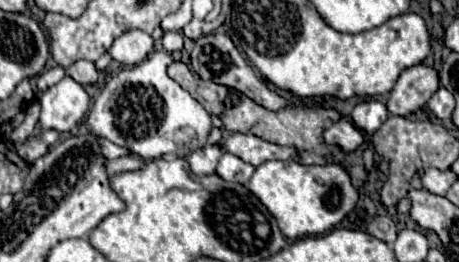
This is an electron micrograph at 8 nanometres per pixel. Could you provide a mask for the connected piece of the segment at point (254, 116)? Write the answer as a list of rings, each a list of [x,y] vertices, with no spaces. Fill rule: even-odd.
[[[212,85],[206,89],[206,97],[202,95],[198,101],[202,103],[202,107],[208,113],[214,113],[222,119],[224,127],[232,133],[252,133],[264,141],[276,143],[276,145],[286,145],[286,147],[294,147],[298,151],[296,161],[302,165],[340,165],[348,171],[348,175],[352,177],[352,185],[360,187],[366,179],[366,171],[364,171],[364,163],[362,163],[362,155],[360,153],[342,153],[340,149],[330,149],[324,143],[324,129],[330,125],[330,121],[334,121],[334,117],[338,115],[334,109],[302,109],[302,107],[288,107],[282,109],[278,113],[268,111],[260,105],[254,105],[252,101],[248,101],[246,95],[240,95],[234,89],[226,89],[226,87],[218,87]],[[214,87],[214,93],[212,93]],[[326,115],[326,121],[324,121]]]

